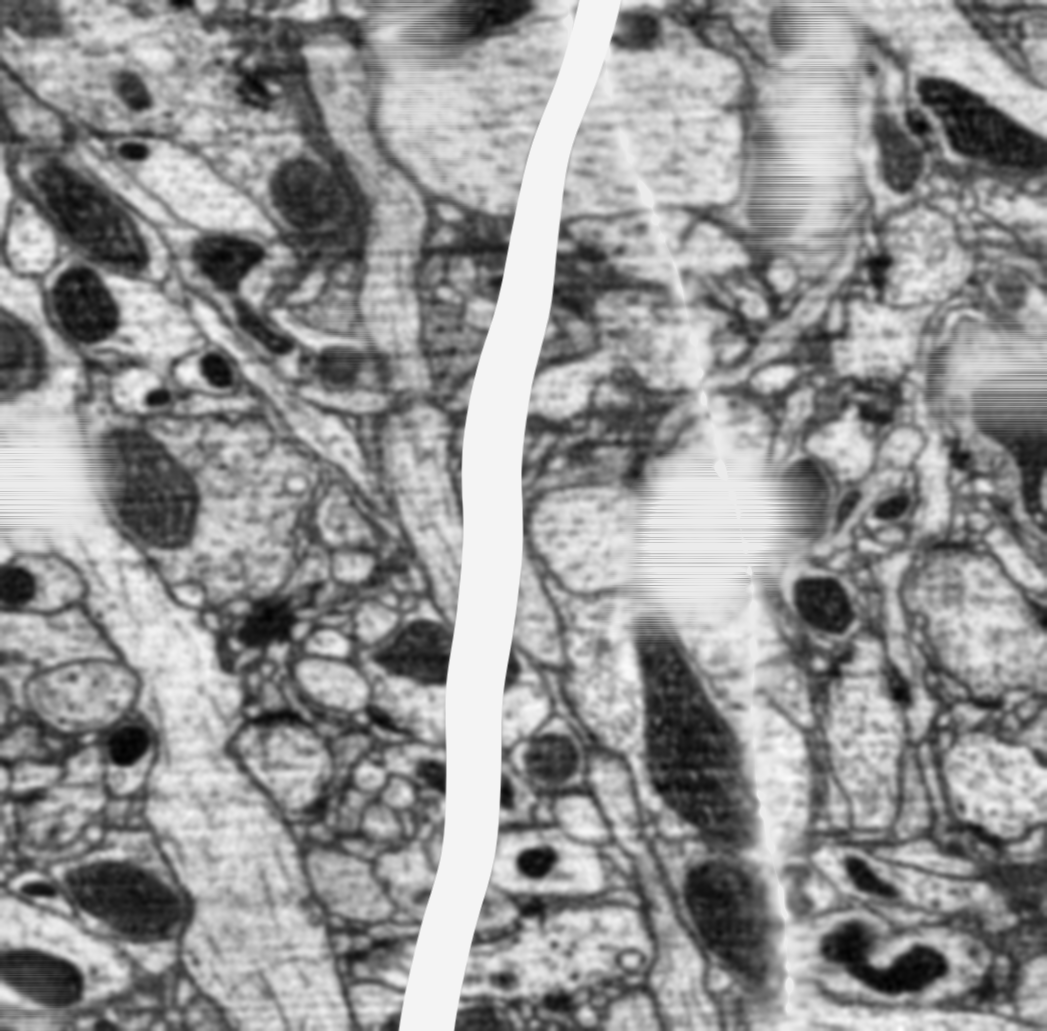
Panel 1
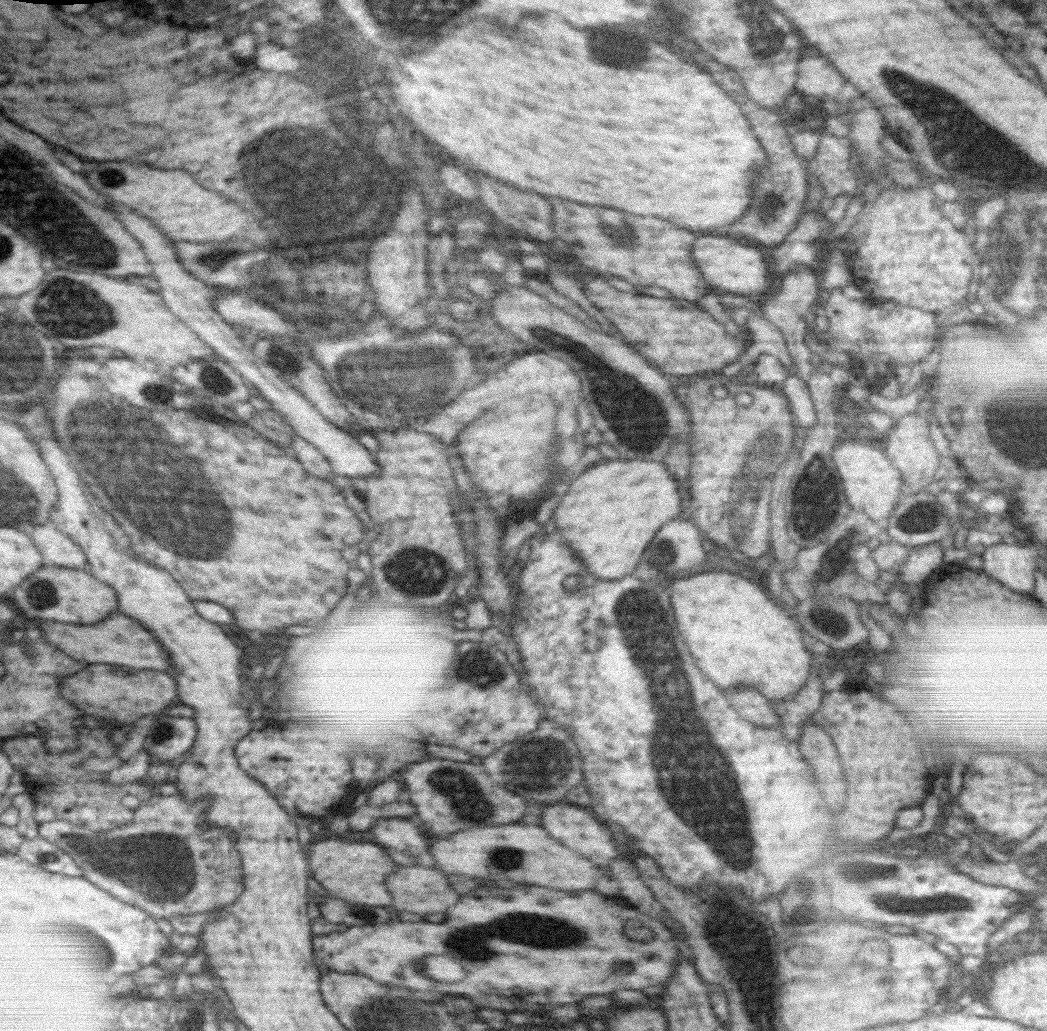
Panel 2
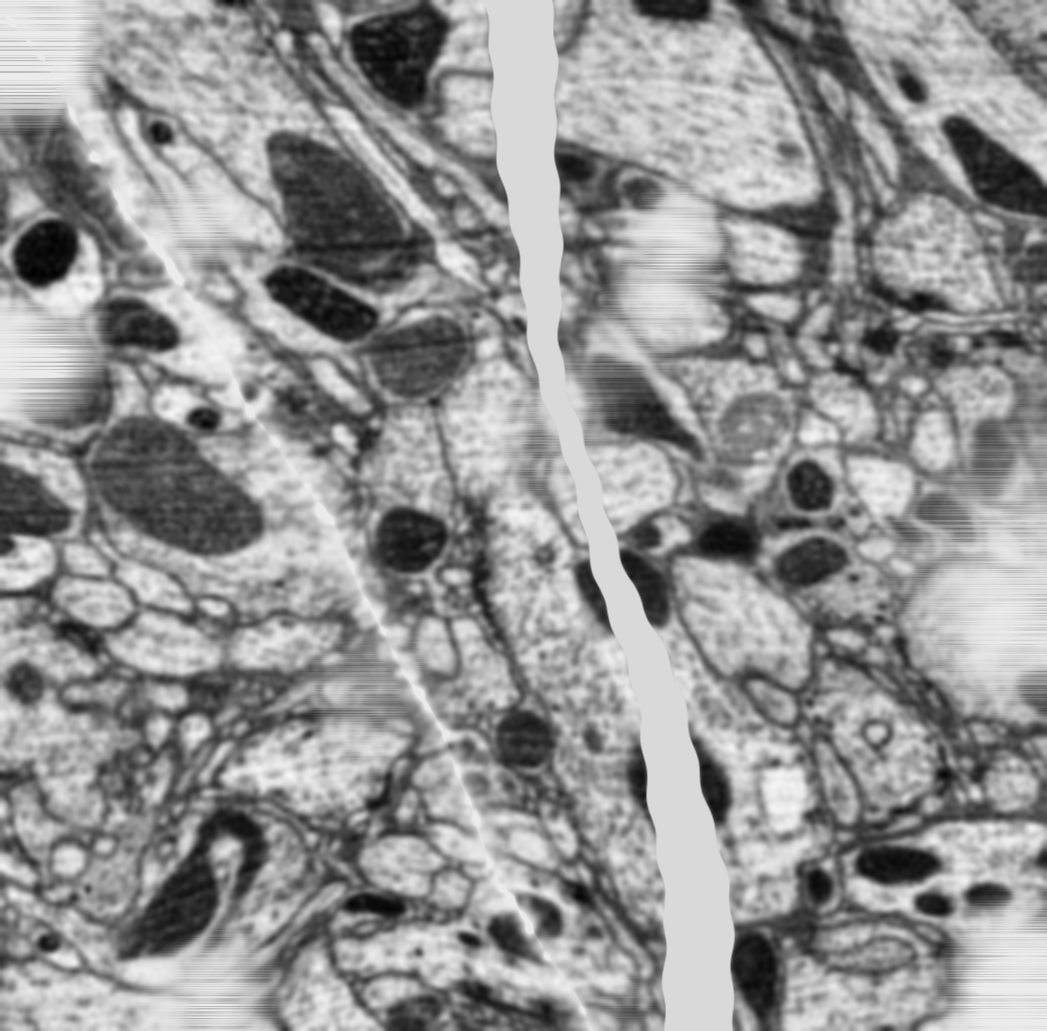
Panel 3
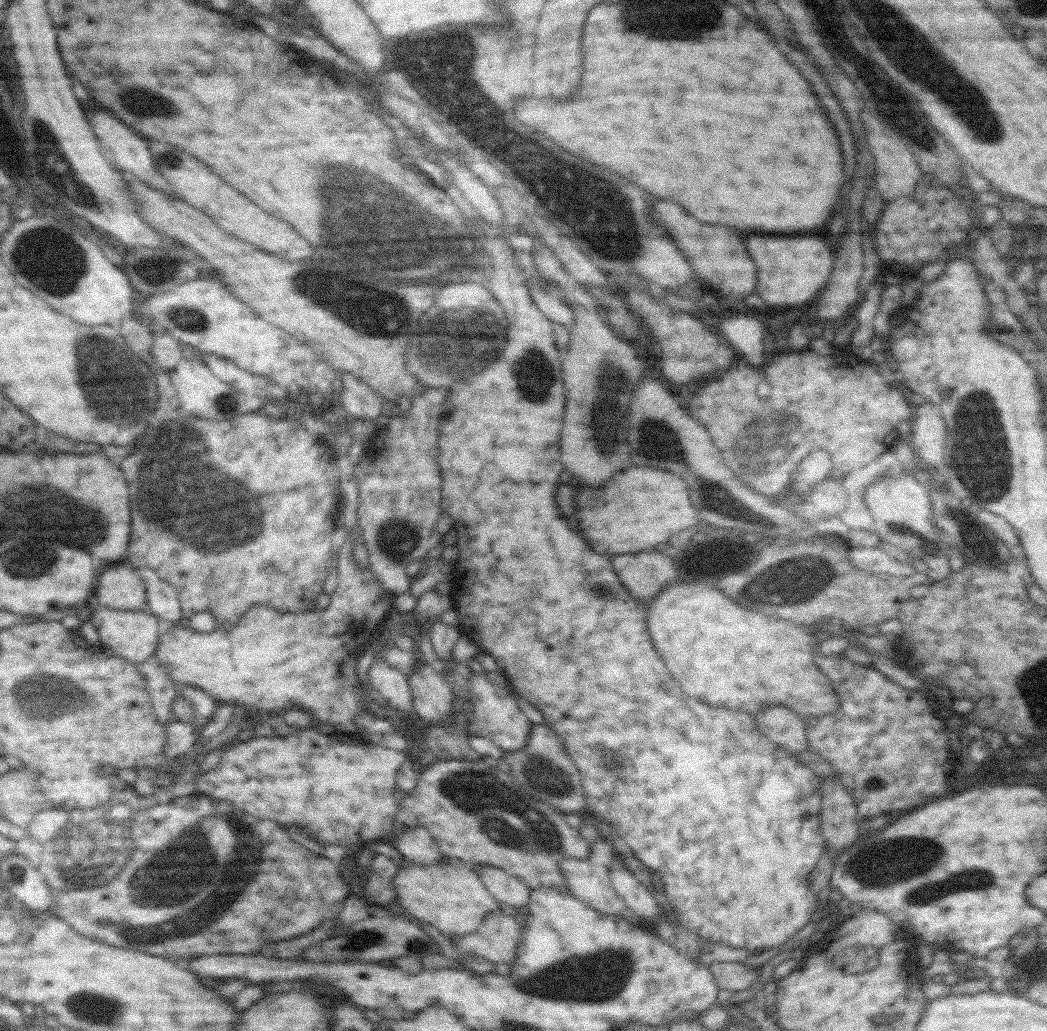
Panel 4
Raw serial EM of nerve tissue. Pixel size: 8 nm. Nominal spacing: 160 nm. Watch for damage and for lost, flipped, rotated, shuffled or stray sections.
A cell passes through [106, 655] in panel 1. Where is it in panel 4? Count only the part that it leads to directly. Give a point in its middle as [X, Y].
[272, 663]

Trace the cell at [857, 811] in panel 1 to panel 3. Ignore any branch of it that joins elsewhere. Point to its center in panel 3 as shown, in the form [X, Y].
[843, 697]

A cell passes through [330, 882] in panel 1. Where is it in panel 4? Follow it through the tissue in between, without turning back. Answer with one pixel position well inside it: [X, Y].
[448, 898]

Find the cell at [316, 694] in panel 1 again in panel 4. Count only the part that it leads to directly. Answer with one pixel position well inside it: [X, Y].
[388, 681]

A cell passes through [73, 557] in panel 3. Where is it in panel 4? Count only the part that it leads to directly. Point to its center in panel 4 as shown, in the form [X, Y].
[120, 588]

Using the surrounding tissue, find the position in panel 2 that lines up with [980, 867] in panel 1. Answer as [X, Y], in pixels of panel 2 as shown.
[963, 868]

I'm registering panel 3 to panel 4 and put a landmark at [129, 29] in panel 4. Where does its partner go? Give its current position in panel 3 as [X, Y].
[144, 4]

